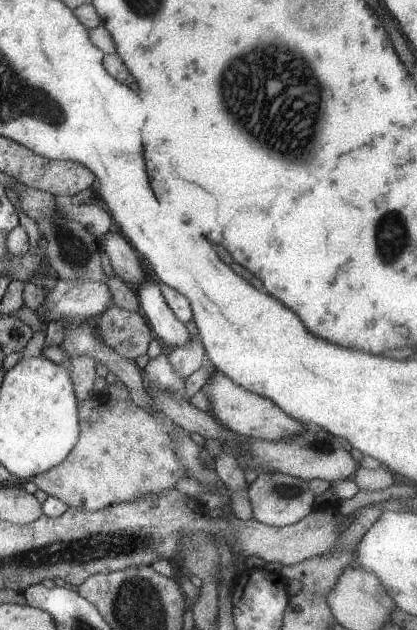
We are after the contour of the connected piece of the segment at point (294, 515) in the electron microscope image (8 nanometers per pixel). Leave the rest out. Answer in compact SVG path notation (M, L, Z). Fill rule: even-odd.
M259 473L247 486L252 518L270 527L282 527L301 520L311 512L313 493L307 489L307 481L283 473Z

